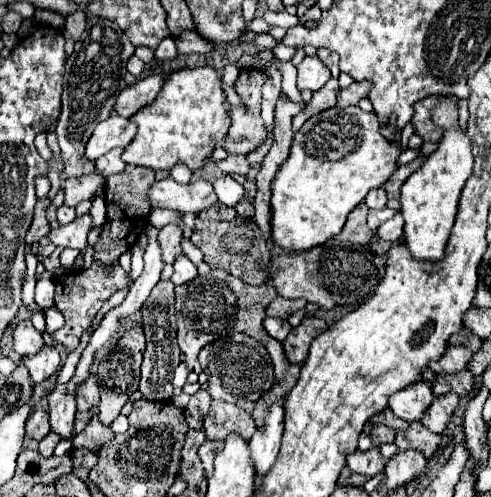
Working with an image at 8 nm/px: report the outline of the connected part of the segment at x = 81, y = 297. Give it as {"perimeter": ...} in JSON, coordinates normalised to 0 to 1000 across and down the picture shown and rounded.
{"perimeter":[[[191,521],[187,533],[175,545],[143,545],[126,549],[126,557],[114,569],[114,598],[110,598],[110,618],[130,634],[134,650],[126,662],[110,670],[110,682],[126,690],[138,706],[155,706],[163,694],[163,682],[171,670],[187,662],[187,650],[196,642],[196,630],[208,622],[208,614],[240,586],[253,581],[265,565],[265,549],[257,549],[244,529],[216,537],[204,521]]]}

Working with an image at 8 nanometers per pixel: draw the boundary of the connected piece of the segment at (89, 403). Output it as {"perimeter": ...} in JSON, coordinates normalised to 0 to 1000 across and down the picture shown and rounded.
{"perimeter":[[[183,755],[171,767],[171,775],[159,779],[155,811],[159,811],[159,827],[196,827],[196,819],[204,815],[204,795],[200,795],[200,775],[191,755]]]}

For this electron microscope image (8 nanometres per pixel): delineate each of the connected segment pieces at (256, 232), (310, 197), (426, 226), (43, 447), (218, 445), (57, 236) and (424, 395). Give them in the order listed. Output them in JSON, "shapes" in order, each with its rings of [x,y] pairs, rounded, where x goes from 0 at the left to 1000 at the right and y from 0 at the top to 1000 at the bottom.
{"shapes":[[[[440,404],[428,421],[407,425],[399,433],[399,461],[387,485],[415,509],[415,525],[428,533],[428,541],[456,541],[505,573],[530,573],[546,565],[546,553],[534,537],[538,525],[554,521],[550,493],[542,489],[525,453],[513,441],[489,437],[473,416],[448,412]]],[[[684,211],[635,231],[599,272],[591,316],[578,324],[554,368],[554,485],[587,505],[627,505],[688,473],[709,429],[741,404],[749,384],[778,376],[798,344],[811,340],[815,308],[815,272],[807,268],[802,284],[790,284],[774,268],[770,235],[737,223],[729,211],[709,219],[692,219]]],[[[908,195],[880,223],[880,243],[904,256],[904,276],[892,300],[847,340],[819,372],[819,437],[823,437],[823,493],[847,525],[892,525],[904,517],[908,489],[916,481],[916,461],[925,453],[925,433],[937,400],[945,364],[961,348],[961,300],[957,280],[937,264],[929,203]]],[[[102,871],[98,879],[90,879],[81,887],[81,915],[86,920],[102,920],[110,911],[110,899],[122,891],[122,879],[114,871]]],[[[415,887],[411,899],[403,903],[403,915],[411,924],[411,936],[415,936],[415,956],[420,964],[432,956],[432,936],[436,936],[436,924],[440,924],[440,911],[456,899],[452,887]]],[[[175,429],[167,437],[155,437],[147,449],[138,453],[122,453],[118,461],[102,465],[102,481],[110,493],[122,497],[147,497],[147,501],[175,501],[175,477],[187,461],[187,437]]],[[[864,767],[843,771],[794,799],[794,823],[823,847],[859,847],[859,835],[880,815],[884,795]]]]}

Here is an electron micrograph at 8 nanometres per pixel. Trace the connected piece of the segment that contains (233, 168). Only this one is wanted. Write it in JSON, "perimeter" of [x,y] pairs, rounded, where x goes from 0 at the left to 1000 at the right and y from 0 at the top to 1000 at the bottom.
{"perimeter":[[[464,312],[464,320],[444,324],[440,332],[444,332],[456,348],[489,348],[489,352],[501,352],[501,348],[509,344],[497,312]]]}

